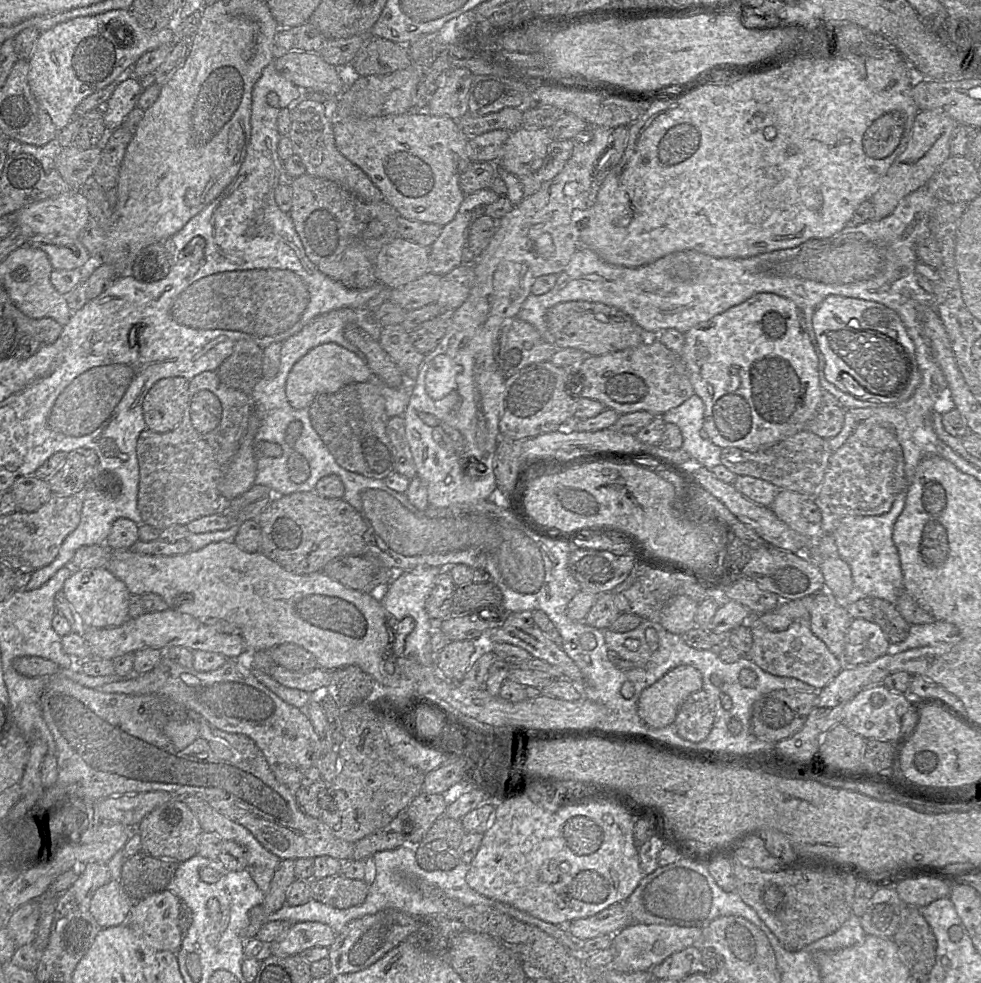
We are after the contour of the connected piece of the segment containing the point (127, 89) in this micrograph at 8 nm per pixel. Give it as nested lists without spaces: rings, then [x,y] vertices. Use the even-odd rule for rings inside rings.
[[[134,77],[124,78],[117,85],[107,101],[107,110],[104,114],[104,123],[108,134],[124,124],[129,113],[137,107],[144,90],[140,81]]]

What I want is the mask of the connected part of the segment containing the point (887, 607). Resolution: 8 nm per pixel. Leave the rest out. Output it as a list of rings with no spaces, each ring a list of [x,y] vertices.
[[[869,598],[868,601],[874,613],[873,622],[879,625],[890,644],[904,641],[911,624],[903,618],[894,604],[881,598]]]

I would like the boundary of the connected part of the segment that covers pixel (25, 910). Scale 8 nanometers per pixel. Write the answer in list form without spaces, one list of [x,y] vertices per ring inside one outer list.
[[[39,900],[25,903],[9,916],[5,927],[16,947],[33,944],[39,917]]]

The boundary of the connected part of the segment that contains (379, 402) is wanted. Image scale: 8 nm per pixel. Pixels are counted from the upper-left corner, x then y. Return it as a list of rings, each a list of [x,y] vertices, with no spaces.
[[[378,382],[352,383],[334,393],[319,394],[308,409],[312,426],[341,467],[381,480],[395,471],[393,447],[386,432],[389,417]]]

